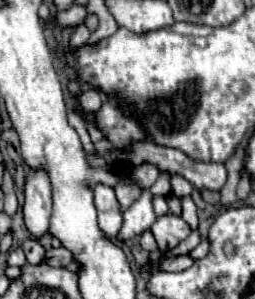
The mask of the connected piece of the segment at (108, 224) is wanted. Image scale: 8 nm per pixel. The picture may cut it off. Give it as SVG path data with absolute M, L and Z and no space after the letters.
M95 186L95 206L99 212L99 226L109 236L115 238L121 230L121 212L119 202L115 198L113 188L109 186Z

